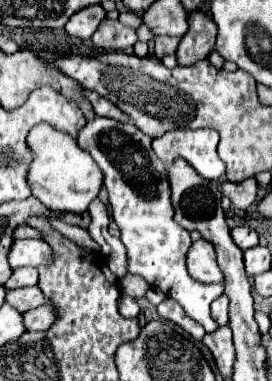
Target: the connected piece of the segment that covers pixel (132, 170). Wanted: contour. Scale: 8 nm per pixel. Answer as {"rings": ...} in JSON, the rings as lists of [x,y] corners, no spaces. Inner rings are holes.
{"rings":[[[95,118],[83,126],[77,142],[91,154],[105,176],[113,220],[117,222],[121,242],[127,248],[129,272],[143,276],[153,288],[163,290],[169,298],[179,302],[183,310],[207,332],[217,330],[219,326],[209,314],[209,304],[223,294],[223,284],[201,284],[189,276],[185,256],[191,246],[191,238],[185,228],[173,222],[167,168],[153,154],[147,134],[139,132],[131,122],[125,124],[111,118]]]}

